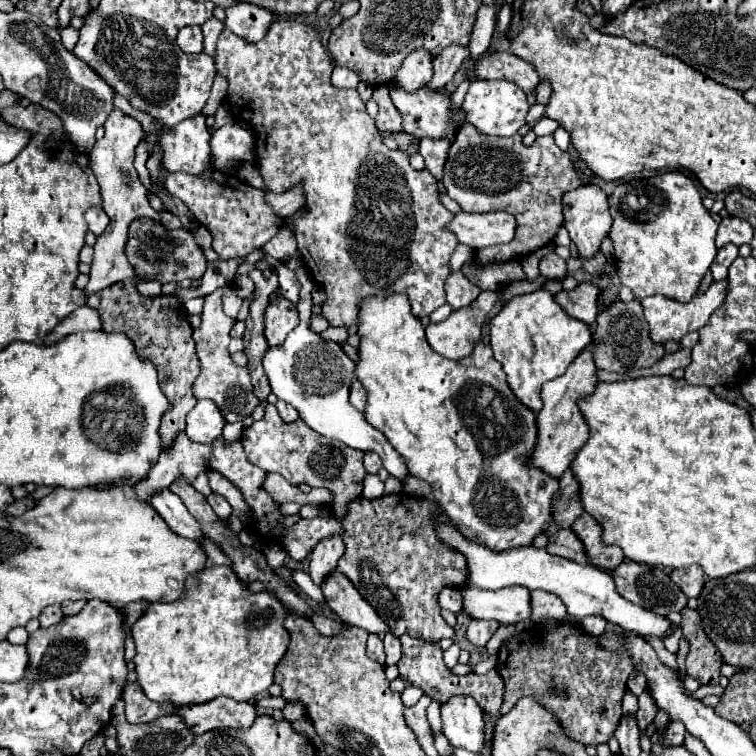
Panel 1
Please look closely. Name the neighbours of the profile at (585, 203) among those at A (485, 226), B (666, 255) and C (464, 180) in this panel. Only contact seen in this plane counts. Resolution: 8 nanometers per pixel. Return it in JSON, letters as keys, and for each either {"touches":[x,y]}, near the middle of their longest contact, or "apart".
{"A":"apart","B":{"touches":[610,215]},"C":{"touches":[562,198]}}

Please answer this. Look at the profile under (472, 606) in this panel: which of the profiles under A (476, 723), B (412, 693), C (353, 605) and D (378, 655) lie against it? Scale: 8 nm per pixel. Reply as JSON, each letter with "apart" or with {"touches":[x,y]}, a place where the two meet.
{"A":"apart","B":"apart","C":"apart","D":"apart"}

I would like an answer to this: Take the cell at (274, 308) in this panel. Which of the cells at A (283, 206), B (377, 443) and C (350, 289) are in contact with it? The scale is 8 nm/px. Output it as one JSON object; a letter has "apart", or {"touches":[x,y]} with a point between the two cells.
{"A":"apart","B":{"touches":[291,331]},"C":"apart"}

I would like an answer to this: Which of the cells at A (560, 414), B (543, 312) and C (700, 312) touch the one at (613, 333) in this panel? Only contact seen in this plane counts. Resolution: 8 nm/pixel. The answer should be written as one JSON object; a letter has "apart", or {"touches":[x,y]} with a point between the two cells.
{"A":{"touches":[592,358]},"B":{"touches":[591,336]},"C":{"touches":[648,325]}}

